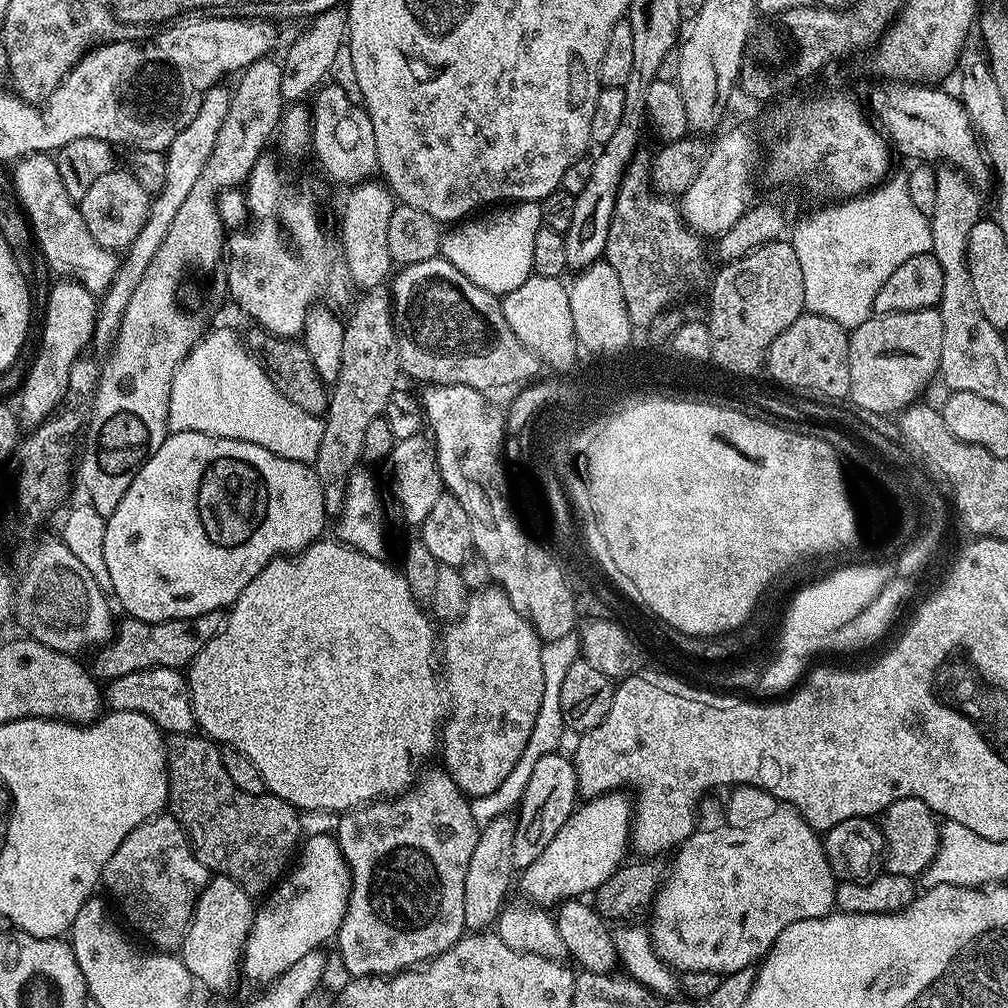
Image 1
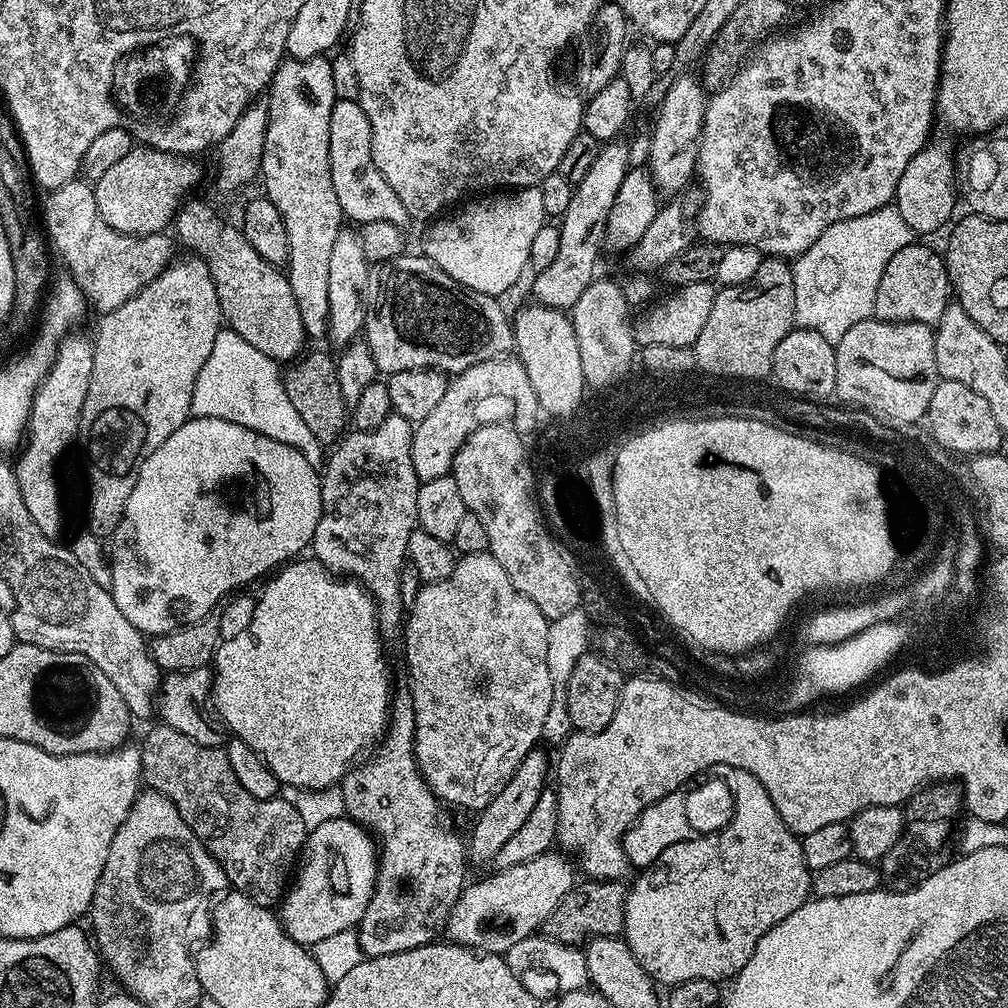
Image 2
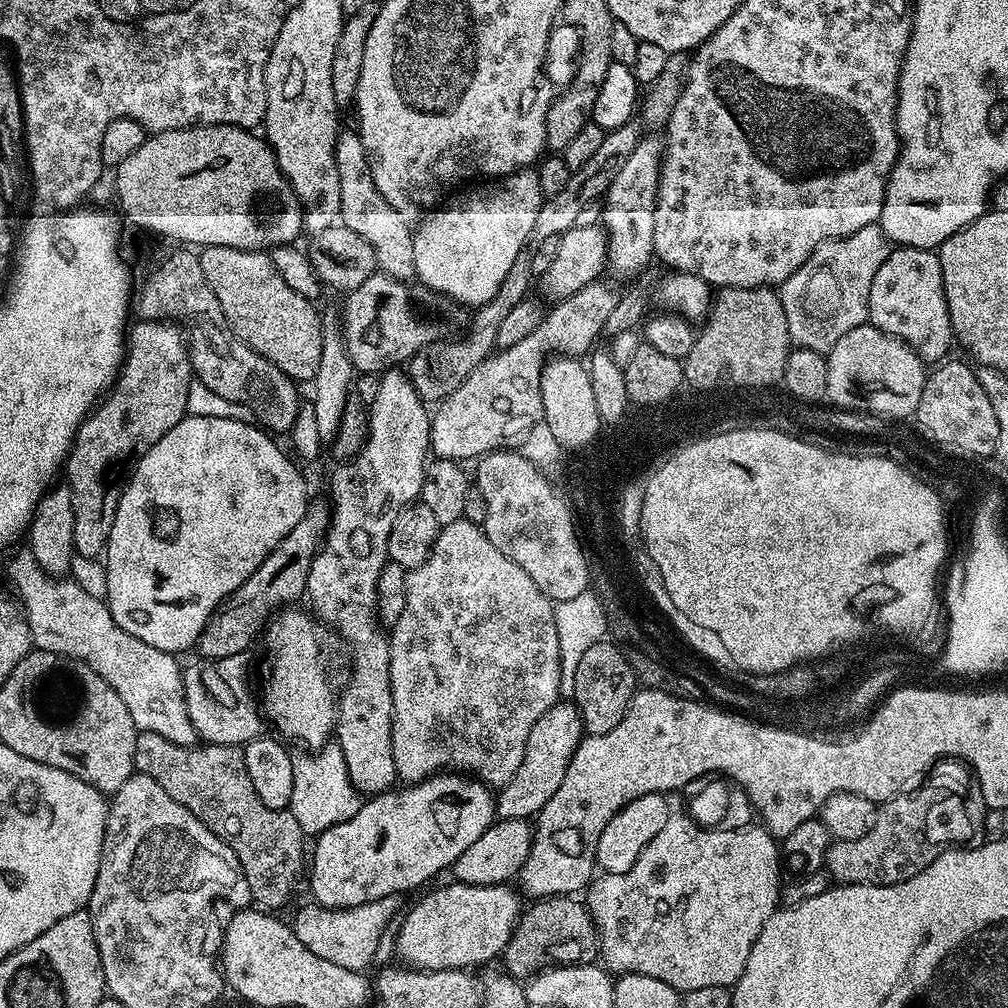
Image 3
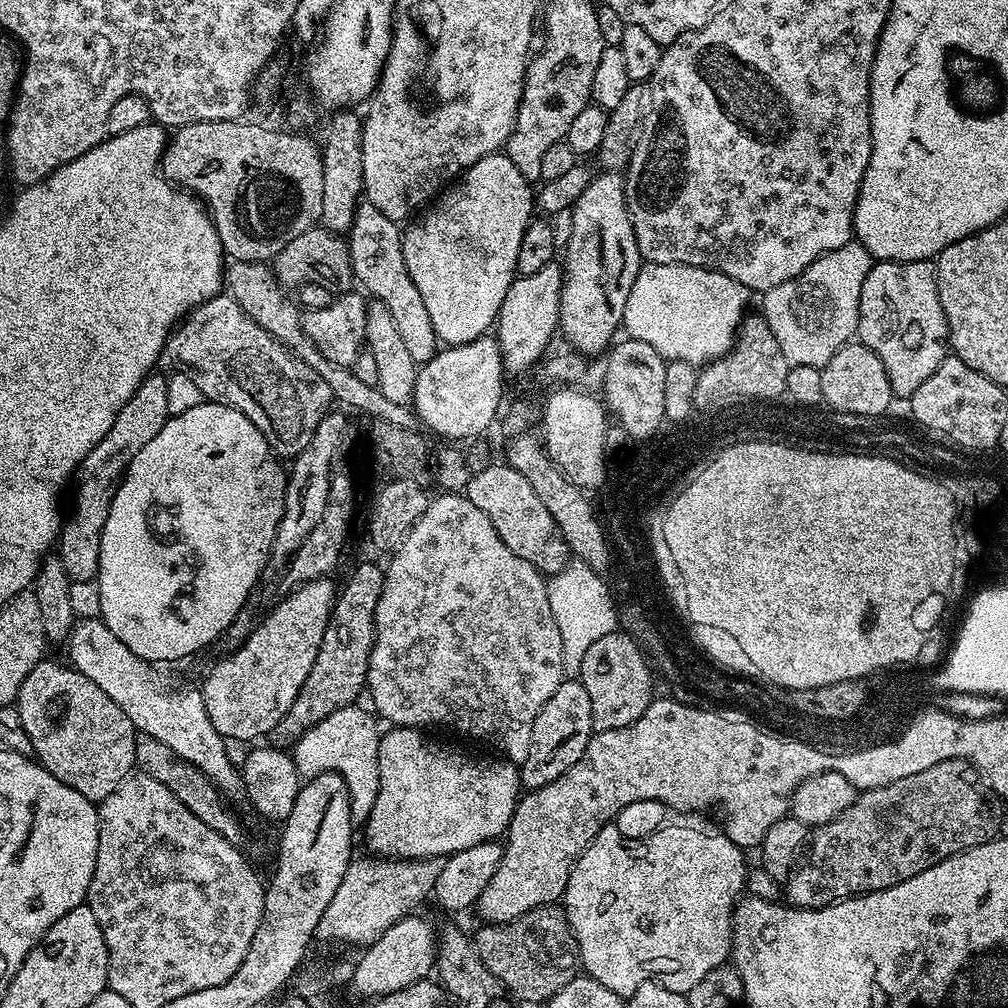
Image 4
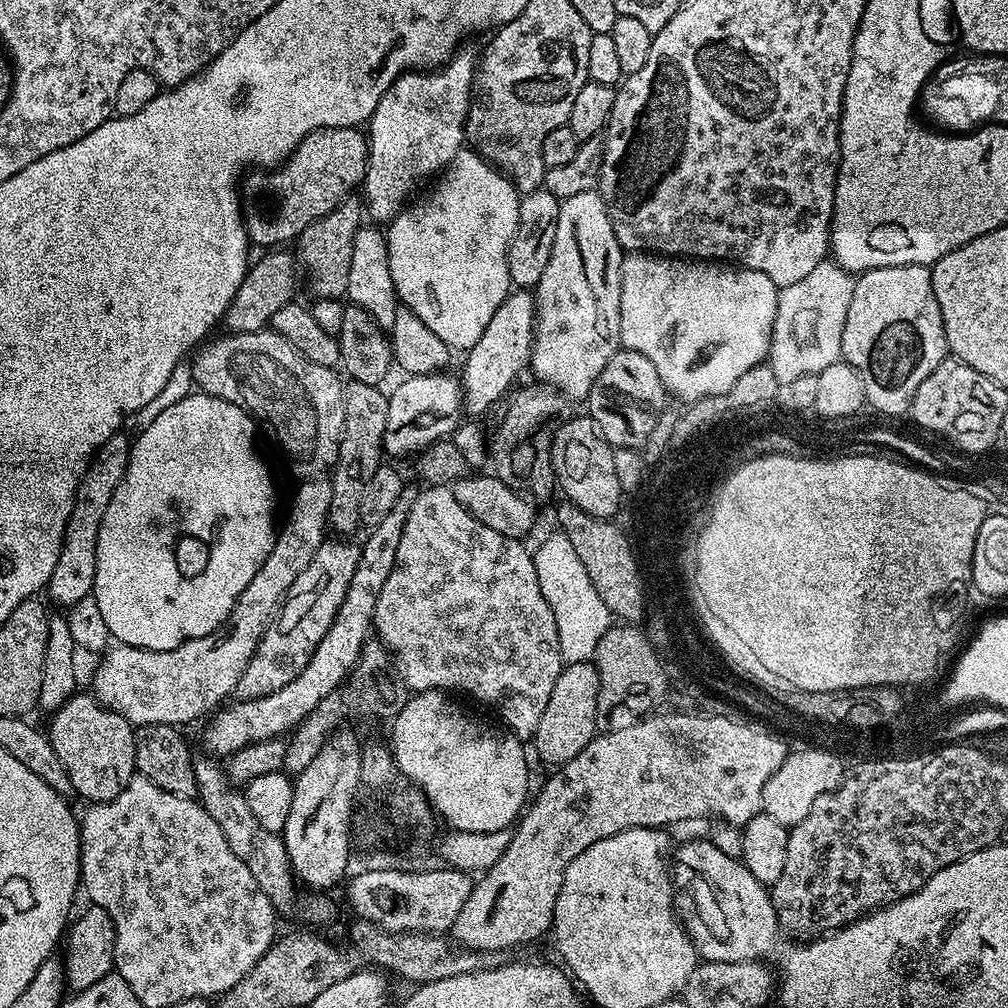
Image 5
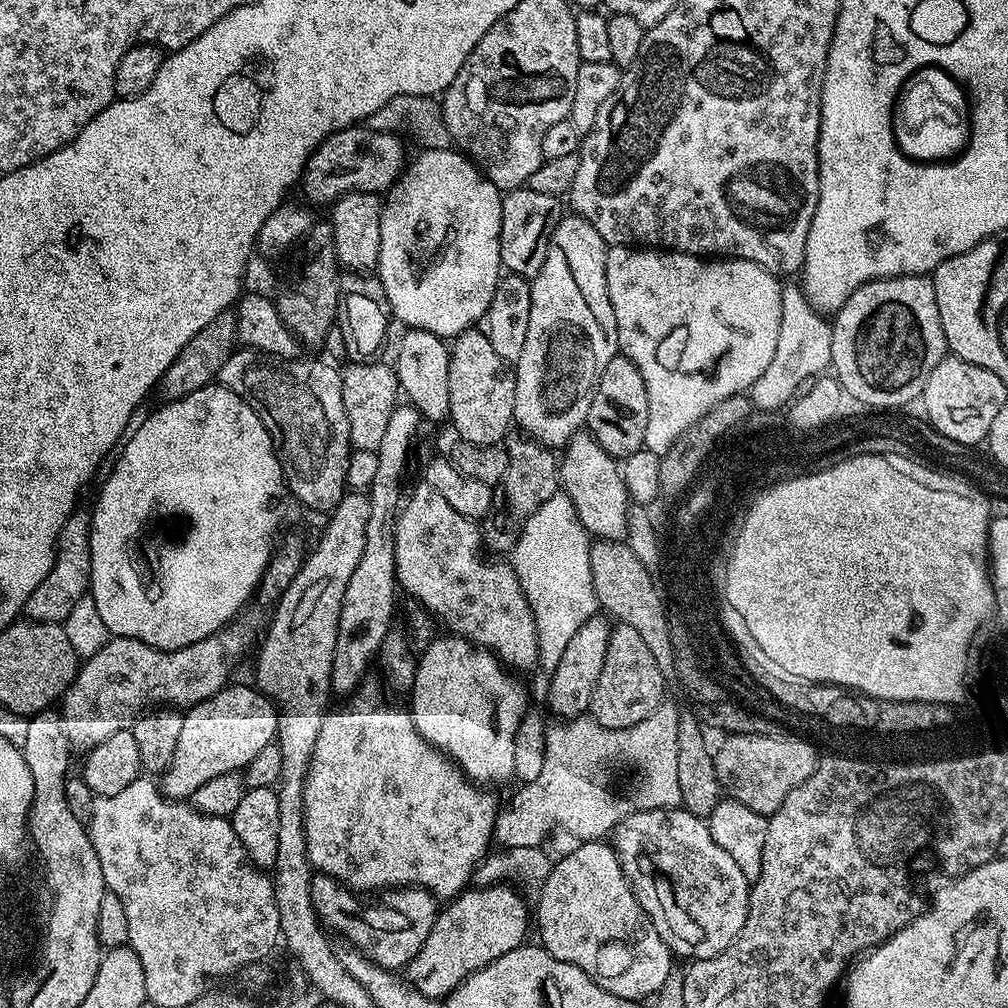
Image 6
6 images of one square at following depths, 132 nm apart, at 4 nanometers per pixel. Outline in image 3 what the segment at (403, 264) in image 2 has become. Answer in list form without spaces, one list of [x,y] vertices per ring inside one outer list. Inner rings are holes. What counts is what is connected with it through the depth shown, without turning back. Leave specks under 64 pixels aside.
[[[376,271],[362,286],[352,289],[347,293],[344,304],[344,328],[342,335],[344,345],[350,354],[350,362],[353,369],[360,374],[380,374],[385,369],[392,370],[397,366],[407,365],[412,356],[418,354],[428,343],[434,343],[441,338],[451,337],[459,333],[460,319],[463,318],[465,309],[448,296],[441,296],[438,292],[433,292],[431,288],[416,286],[412,296],[416,299],[416,308],[420,311],[420,317],[412,313],[412,296],[408,293],[409,285],[403,280],[396,280],[393,276],[388,276],[384,272]]]

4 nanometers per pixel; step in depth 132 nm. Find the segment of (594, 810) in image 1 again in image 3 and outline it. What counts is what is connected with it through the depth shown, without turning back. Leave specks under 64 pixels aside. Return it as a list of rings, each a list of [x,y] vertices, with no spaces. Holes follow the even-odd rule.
[[[451,883],[433,892],[425,891],[425,896],[408,913],[403,913],[404,921],[402,916],[400,933],[396,936],[396,952],[407,967],[433,972],[447,968],[472,970],[475,964],[487,965],[503,953],[520,923],[522,896],[515,887]]]

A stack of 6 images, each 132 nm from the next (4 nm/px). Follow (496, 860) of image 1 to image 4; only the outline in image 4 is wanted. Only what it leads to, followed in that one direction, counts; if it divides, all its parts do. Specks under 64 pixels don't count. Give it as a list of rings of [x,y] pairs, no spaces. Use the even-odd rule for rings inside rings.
[[[576,678],[564,679],[534,718],[530,754],[526,754],[523,764],[519,765],[521,789],[550,786],[550,782],[562,778],[562,774],[566,774],[566,770],[582,758],[593,734],[590,694],[586,694],[586,686],[582,686]]]

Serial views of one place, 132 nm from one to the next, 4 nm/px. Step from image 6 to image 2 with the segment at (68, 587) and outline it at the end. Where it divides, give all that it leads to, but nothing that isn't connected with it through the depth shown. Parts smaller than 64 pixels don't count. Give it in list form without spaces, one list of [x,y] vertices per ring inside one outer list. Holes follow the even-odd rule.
[[[177,259],[169,264],[134,298],[122,302],[118,310],[99,317],[100,325],[92,340],[90,386],[86,390],[86,402],[82,402],[78,464],[84,467],[84,484],[88,487],[86,528],[101,538],[111,537],[120,525],[145,458],[154,454],[192,416],[194,382],[202,366],[206,366],[210,350],[214,350],[214,338],[222,331],[218,294],[210,270],[204,260],[189,259]]]

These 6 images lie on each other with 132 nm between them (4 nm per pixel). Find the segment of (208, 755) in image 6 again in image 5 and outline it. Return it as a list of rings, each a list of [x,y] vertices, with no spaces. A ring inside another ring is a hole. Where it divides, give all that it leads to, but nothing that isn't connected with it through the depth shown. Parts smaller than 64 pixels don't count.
[[[405,486],[398,502],[390,506],[390,514],[386,514],[382,522],[371,525],[369,532],[372,533],[360,544],[360,561],[354,570],[354,578],[350,578],[346,598],[342,598],[342,606],[338,606],[338,614],[334,614],[330,630],[326,630],[322,642],[318,642],[318,650],[314,650],[302,674],[298,674],[294,682],[286,682],[286,686],[278,690],[256,694],[251,698],[240,698],[244,700],[221,707],[207,721],[209,724],[204,732],[204,748],[208,752],[205,753],[216,758],[227,758],[242,750],[242,746],[283,737],[299,728],[300,723],[312,713],[314,706],[318,706],[322,698],[326,698],[343,684],[358,662],[364,641],[369,639],[373,631],[372,619],[376,613],[378,594],[382,586],[386,586],[386,578],[390,578],[394,558],[398,558],[398,538],[402,538],[402,526],[406,526],[406,518],[410,514],[410,506],[416,493],[415,487]]]

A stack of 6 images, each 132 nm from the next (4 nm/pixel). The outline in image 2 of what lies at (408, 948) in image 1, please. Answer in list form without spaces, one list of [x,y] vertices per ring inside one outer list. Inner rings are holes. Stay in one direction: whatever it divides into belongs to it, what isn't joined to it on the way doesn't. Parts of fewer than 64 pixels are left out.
[[[393,687],[392,706],[388,714],[388,729],[384,731],[382,739],[375,745],[374,751],[371,755],[360,763],[357,763],[355,767],[349,770],[338,785],[342,798],[345,800],[344,811],[347,819],[353,820],[355,824],[361,824],[362,827],[367,828],[368,831],[372,833],[373,837],[375,837],[378,841],[378,867],[376,870],[376,885],[374,886],[374,894],[366,906],[366,914],[362,914],[362,918],[360,919],[358,925],[360,951],[365,957],[398,954],[402,950],[410,950],[411,948],[422,946],[423,944],[433,943],[433,941],[437,939],[436,931],[438,931],[439,928],[441,931],[441,929],[445,927],[450,910],[456,905],[458,898],[460,897],[460,893],[463,892],[466,887],[466,879],[464,880],[464,864],[466,865],[465,837],[463,835],[460,837],[454,829],[448,828],[447,822],[444,821],[444,811],[446,811],[445,805],[436,799],[436,795],[432,792],[432,787],[425,782],[424,776],[421,774],[420,767],[416,761],[416,755],[414,754],[414,710],[412,709],[411,687]]]

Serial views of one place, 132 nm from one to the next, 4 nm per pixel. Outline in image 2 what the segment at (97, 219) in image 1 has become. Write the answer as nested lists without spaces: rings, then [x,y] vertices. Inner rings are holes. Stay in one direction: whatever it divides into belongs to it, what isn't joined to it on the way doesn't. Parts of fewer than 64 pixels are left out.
[[[136,146],[126,158],[121,158],[111,170],[106,170],[102,178],[94,182],[94,202],[98,214],[102,214],[102,222],[122,234],[131,236],[149,236],[155,232],[163,233],[173,223],[178,205],[193,190],[200,180],[200,168],[195,159],[186,156],[175,156],[169,152],[160,152],[157,148]]]

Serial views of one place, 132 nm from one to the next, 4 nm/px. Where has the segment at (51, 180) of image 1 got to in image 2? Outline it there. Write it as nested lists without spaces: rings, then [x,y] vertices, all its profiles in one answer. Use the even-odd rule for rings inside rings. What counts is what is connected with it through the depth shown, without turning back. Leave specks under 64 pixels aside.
[[[77,178],[66,182],[66,186],[51,189],[45,196],[48,197],[44,200],[43,227],[46,229],[47,239],[55,255],[57,252],[61,262],[68,267],[67,275],[82,289],[85,301],[90,302],[91,307],[93,304],[97,313],[118,310],[122,302],[134,298],[134,294],[141,292],[156,275],[173,263],[172,244],[167,240],[167,235],[155,232],[149,236],[131,236],[106,226],[106,222],[102,222],[102,214],[98,214],[96,209],[94,187],[87,179]]]

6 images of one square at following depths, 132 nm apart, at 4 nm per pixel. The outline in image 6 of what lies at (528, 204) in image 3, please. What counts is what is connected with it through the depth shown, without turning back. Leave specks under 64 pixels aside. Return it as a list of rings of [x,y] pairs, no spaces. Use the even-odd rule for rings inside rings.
[[[432,148],[429,152],[422,153],[413,164],[411,161],[405,167],[400,174],[400,179],[388,189],[386,199],[382,204],[382,250],[380,251],[380,263],[378,265],[378,275],[386,290],[391,315],[395,319],[397,316],[408,328],[421,328],[441,338],[455,338],[460,333],[467,332],[469,328],[479,325],[487,317],[488,307],[502,277],[500,231],[502,230],[502,202],[504,197],[496,189],[494,182],[490,182],[488,177],[476,167],[469,157],[459,150],[448,148]]]

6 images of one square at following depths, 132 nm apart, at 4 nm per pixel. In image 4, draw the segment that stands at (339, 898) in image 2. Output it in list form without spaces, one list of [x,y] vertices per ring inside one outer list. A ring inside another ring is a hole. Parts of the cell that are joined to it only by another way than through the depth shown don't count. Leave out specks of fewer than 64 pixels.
[[[393,726],[378,747],[380,789],[369,818],[362,825],[364,844],[372,851],[369,853],[376,858],[398,860],[429,860],[431,856],[447,858],[470,846],[503,837],[512,823],[516,802],[522,795],[520,769],[510,760],[495,759],[475,760],[456,748],[447,748],[431,740],[419,728]]]

